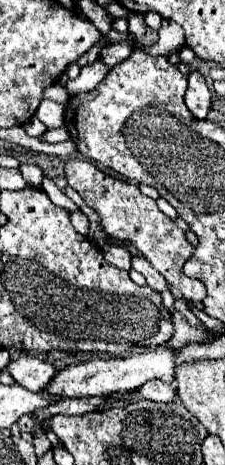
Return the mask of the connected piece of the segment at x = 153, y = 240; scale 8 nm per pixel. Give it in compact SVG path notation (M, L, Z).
M70 160L66 162L66 180L68 184L82 196L82 200L100 216L100 224L104 228L104 232L112 238L118 240L130 240L144 256L146 260L162 274L166 276L168 284L178 288L190 302L202 302L204 294L206 294L206 286L196 280L196 278L188 278L182 270L184 262L190 258L190 254L194 252L194 248L188 244L184 232L174 224L174 220L170 220L168 216L164 216L156 202L148 196L144 196L136 184L130 184L126 180L118 180L112 178L108 174L104 174L102 170L98 170L92 162L88 160Z

